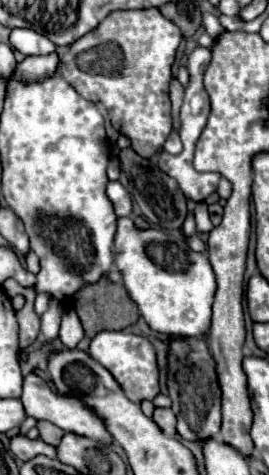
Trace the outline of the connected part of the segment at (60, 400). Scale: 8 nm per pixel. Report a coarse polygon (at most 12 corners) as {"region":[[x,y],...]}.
{"region":[[24,378],[28,416],[112,444],[104,422],[76,396]]}

